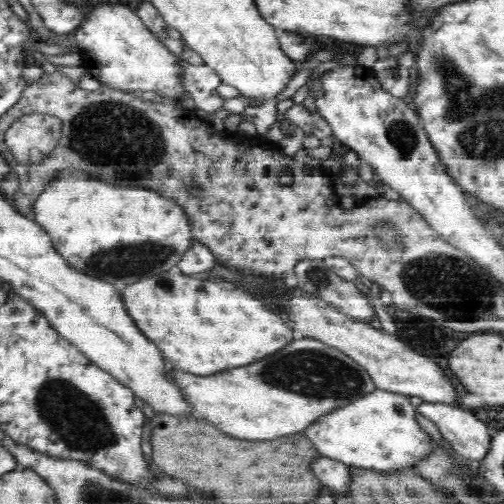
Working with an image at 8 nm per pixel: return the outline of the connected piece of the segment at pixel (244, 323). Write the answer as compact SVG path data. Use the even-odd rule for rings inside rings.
M177 271L160 273L132 284L124 292L123 299L142 333L160 346L167 360L174 360L169 366L196 376L214 376L230 368L254 364L294 341L294 328L258 297L198 276L186 276Z

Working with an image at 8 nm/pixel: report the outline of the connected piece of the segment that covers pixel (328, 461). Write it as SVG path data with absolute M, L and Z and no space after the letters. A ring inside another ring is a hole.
M328 457L318 459L313 466L314 475L324 483L335 499L351 495L354 479L352 479L350 466Z

